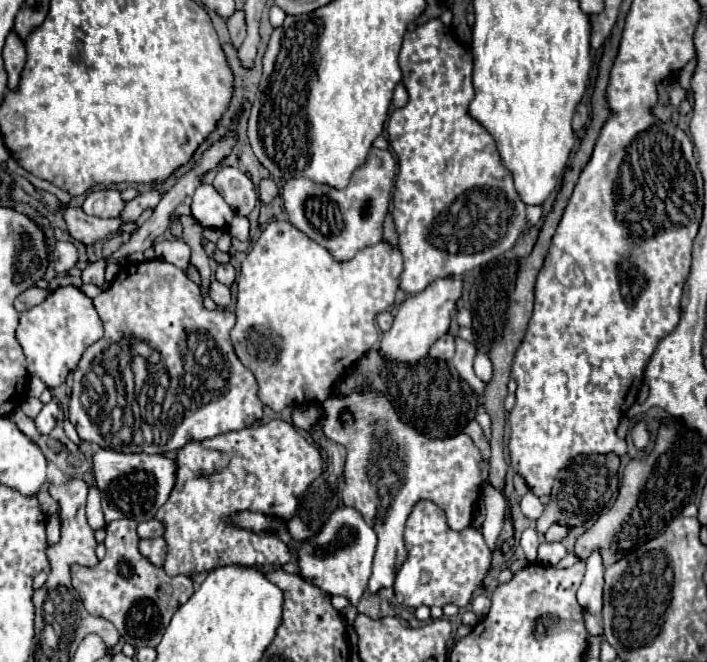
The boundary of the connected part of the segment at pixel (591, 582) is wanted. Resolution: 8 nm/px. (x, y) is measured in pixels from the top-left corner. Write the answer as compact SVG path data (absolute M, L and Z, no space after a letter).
M598 552L586 558L586 576L578 588L578 604L588 612L602 610L602 588L604 588L604 566Z

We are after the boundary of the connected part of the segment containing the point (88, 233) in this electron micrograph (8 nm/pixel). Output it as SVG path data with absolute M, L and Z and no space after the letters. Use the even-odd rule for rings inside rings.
M64 208L64 220L66 220L70 236L86 246L90 246L102 238L108 238L116 232L134 234L134 230L138 228L136 222L122 222L120 218L104 220L104 218L88 216L88 214L84 214L82 208Z

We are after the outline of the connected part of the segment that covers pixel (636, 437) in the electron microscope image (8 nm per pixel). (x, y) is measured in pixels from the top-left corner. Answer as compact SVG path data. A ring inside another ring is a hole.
M638 422L632 430L630 430L630 434L632 434L632 440L634 440L634 446L638 446L640 450L644 450L650 442L652 442L652 438L650 438L650 432L646 430L646 426L644 426L644 422Z

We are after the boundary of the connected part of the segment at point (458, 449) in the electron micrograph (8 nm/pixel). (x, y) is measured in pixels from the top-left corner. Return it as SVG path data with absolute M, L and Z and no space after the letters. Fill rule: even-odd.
M356 390L350 396L326 400L322 408L326 414L322 428L324 434L334 442L344 444L348 452L342 500L346 506L358 510L378 536L372 576L368 582L368 590L376 594L378 590L394 584L398 550L400 558L406 560L402 538L404 522L418 500L432 500L438 504L448 516L448 526L454 530L462 530L472 524L472 512L482 484L482 454L468 434L458 434L444 440L426 438L412 426L400 422L392 402L388 402L382 394Z

